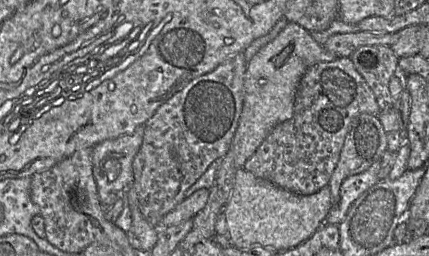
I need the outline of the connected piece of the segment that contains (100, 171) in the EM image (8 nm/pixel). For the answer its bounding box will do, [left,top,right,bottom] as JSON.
[92,126,144,201]

